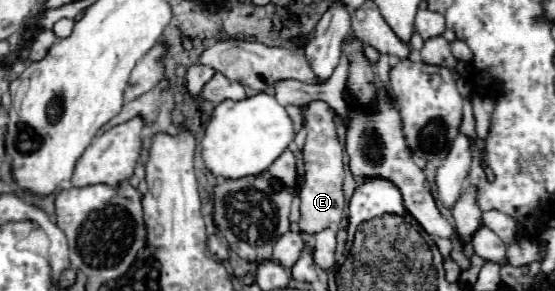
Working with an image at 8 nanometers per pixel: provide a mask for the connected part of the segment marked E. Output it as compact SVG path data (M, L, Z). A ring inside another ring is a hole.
M311 101L307 105L307 141L303 147L303 161L307 179L301 189L301 217L299 217L299 229L307 235L315 235L323 229L327 229L331 223L339 223L345 209L345 197L343 197L343 177L345 177L345 165L343 165L343 145L337 137L331 107L323 101Z

